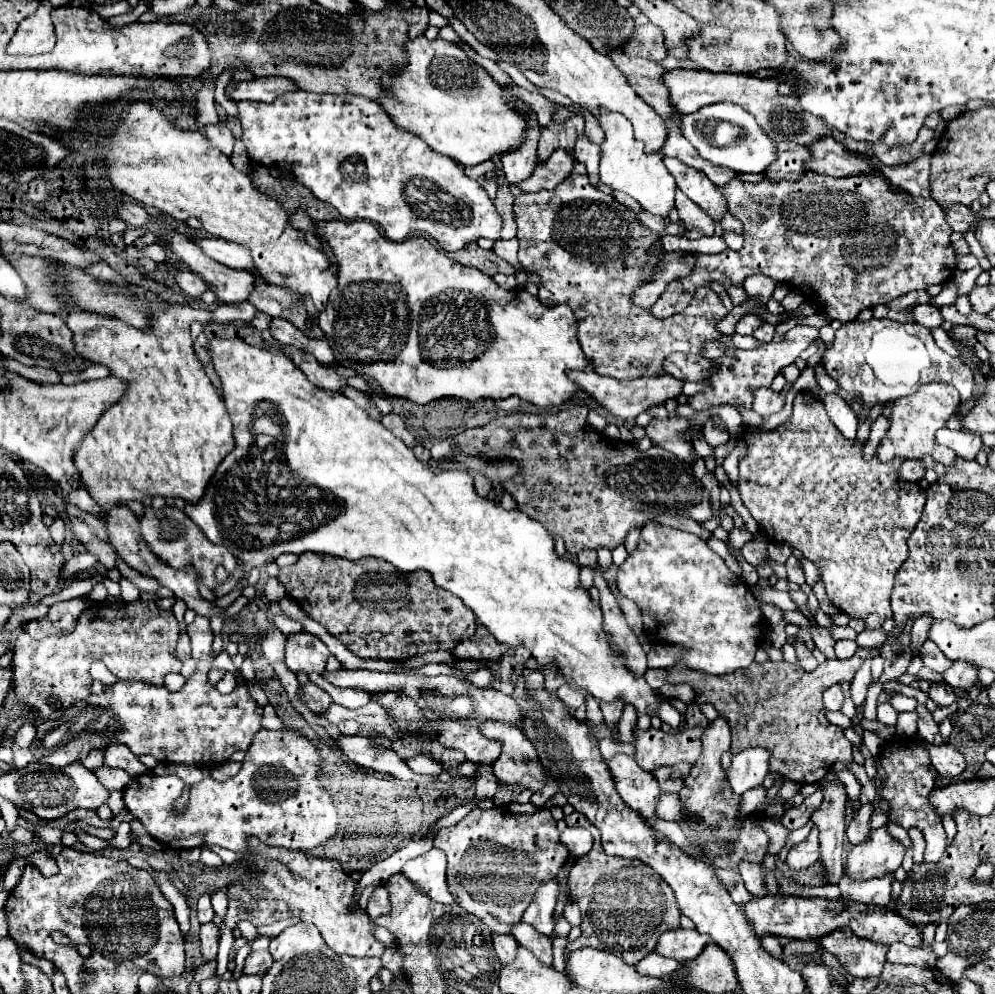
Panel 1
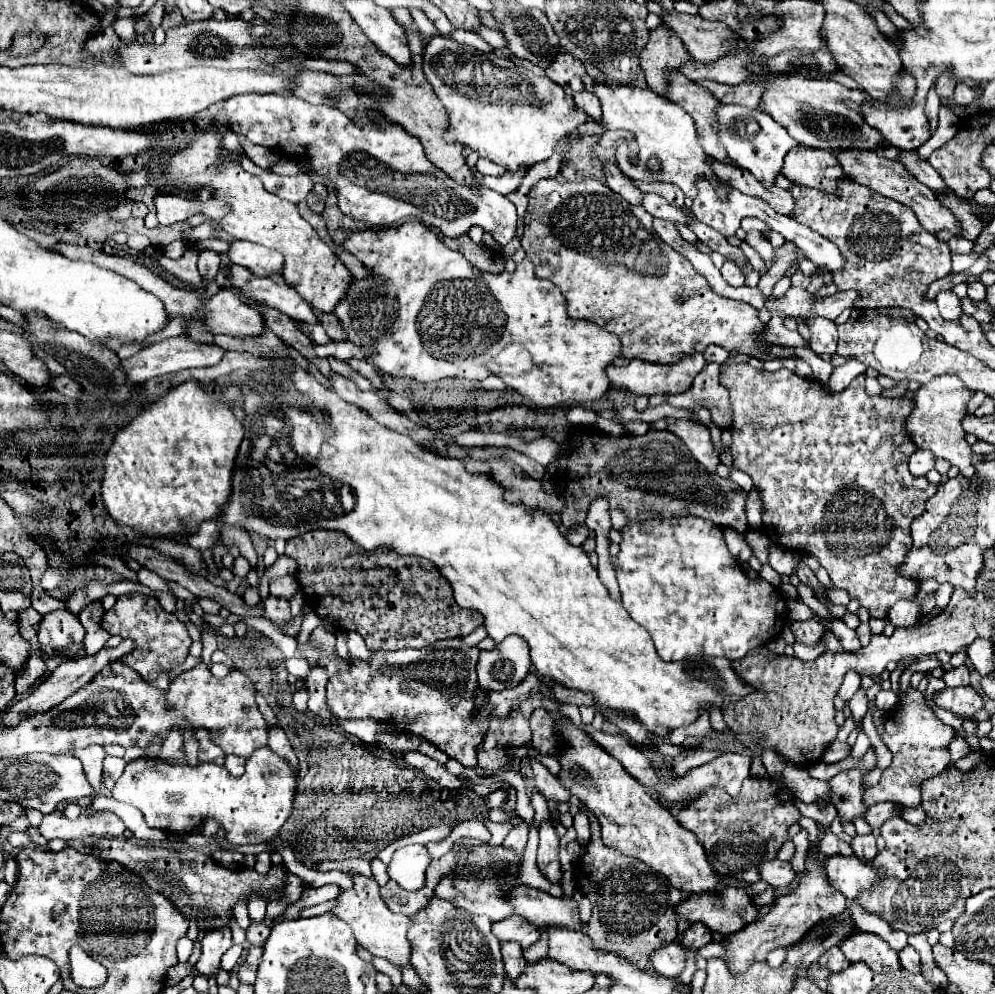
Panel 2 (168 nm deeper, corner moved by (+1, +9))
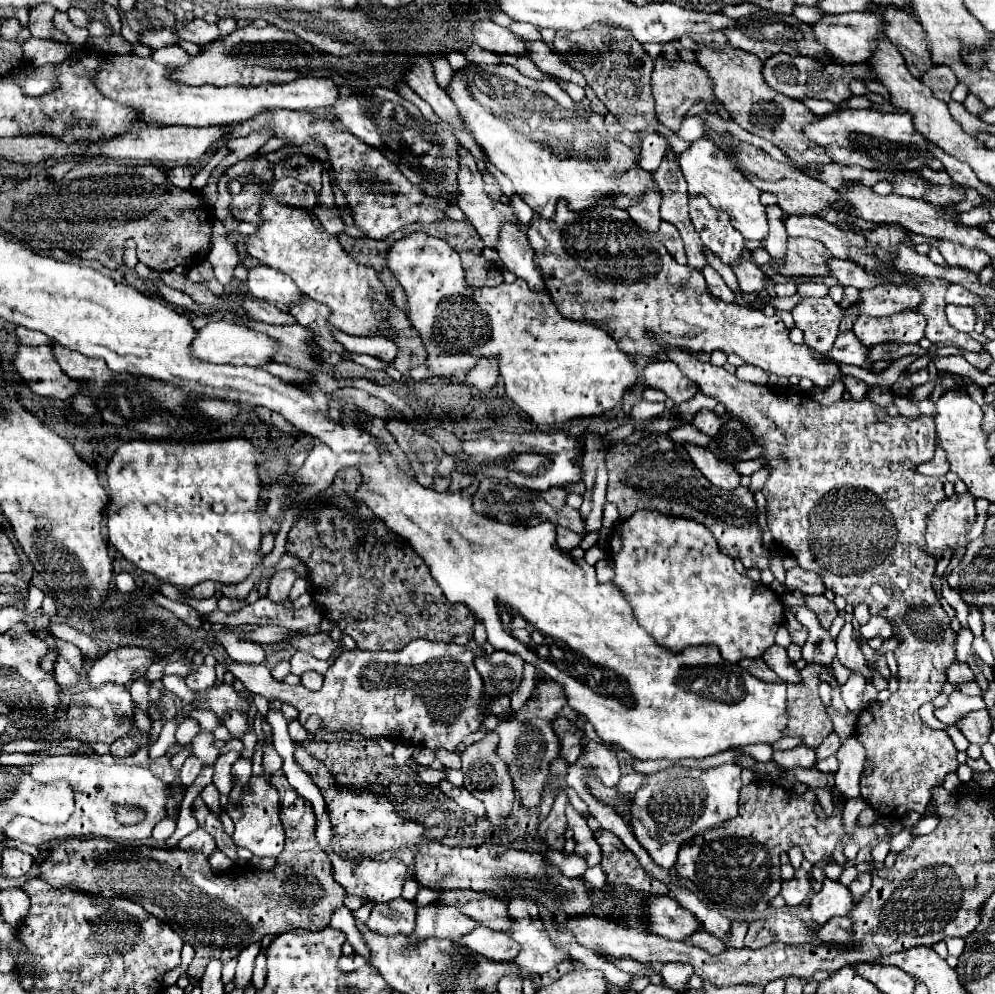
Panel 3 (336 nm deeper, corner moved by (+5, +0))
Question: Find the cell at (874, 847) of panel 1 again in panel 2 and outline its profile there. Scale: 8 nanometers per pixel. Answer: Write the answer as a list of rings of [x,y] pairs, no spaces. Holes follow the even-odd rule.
[[[838,856],[826,860],[826,876],[832,888],[840,890],[848,900],[854,900],[862,888],[874,884],[872,864],[862,864],[856,856]]]

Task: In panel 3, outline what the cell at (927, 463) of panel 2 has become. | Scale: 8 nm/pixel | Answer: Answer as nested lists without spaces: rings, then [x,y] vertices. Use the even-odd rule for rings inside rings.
[[[936,449],[934,457],[922,465],[916,465],[916,473],[922,475],[934,475],[934,477],[942,477],[948,473],[948,461],[946,461],[946,453],[942,449]]]

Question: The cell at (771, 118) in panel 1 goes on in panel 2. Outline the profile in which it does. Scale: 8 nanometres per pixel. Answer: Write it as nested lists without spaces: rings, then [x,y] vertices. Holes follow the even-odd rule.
[[[766,76],[764,80],[770,82],[770,86],[762,94],[768,114],[778,124],[782,124],[796,142],[822,150],[846,148],[876,152],[880,146],[886,146],[882,134],[866,124],[858,108],[850,106],[872,104],[874,100],[866,92],[850,90],[834,80],[798,80],[798,76],[790,76],[790,80],[786,80],[786,76]]]

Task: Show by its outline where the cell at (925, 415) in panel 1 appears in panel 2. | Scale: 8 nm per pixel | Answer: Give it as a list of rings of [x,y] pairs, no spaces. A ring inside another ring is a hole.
[[[938,376],[930,380],[930,384],[924,384],[920,390],[914,392],[916,406],[906,420],[906,430],[918,448],[926,448],[934,452],[936,458],[948,460],[952,466],[960,468],[962,476],[966,478],[974,476],[974,458],[972,458],[972,448],[966,442],[962,420],[968,416],[966,406],[972,396],[974,392],[968,390],[962,384],[962,380],[958,380],[958,376]]]

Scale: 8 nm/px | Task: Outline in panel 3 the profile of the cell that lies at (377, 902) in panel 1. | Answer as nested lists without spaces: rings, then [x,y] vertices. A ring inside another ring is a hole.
[[[400,901],[382,903],[372,909],[366,925],[368,929],[382,933],[382,935],[396,935],[396,933],[410,935],[416,925],[416,911],[418,911],[418,905],[414,905],[414,901],[412,901],[412,913],[400,911]]]

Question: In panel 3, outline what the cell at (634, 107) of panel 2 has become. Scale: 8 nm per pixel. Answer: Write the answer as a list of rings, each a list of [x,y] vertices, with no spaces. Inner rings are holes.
[[[696,139],[692,145],[676,153],[676,161],[680,165],[680,171],[684,175],[684,181],[688,185],[688,195],[704,195],[714,209],[722,209],[724,213],[730,215],[730,223],[734,229],[738,229],[746,239],[764,239],[768,235],[768,221],[766,221],[766,207],[760,203],[760,189],[750,185],[744,175],[740,173],[738,165],[726,157],[710,139]]]

